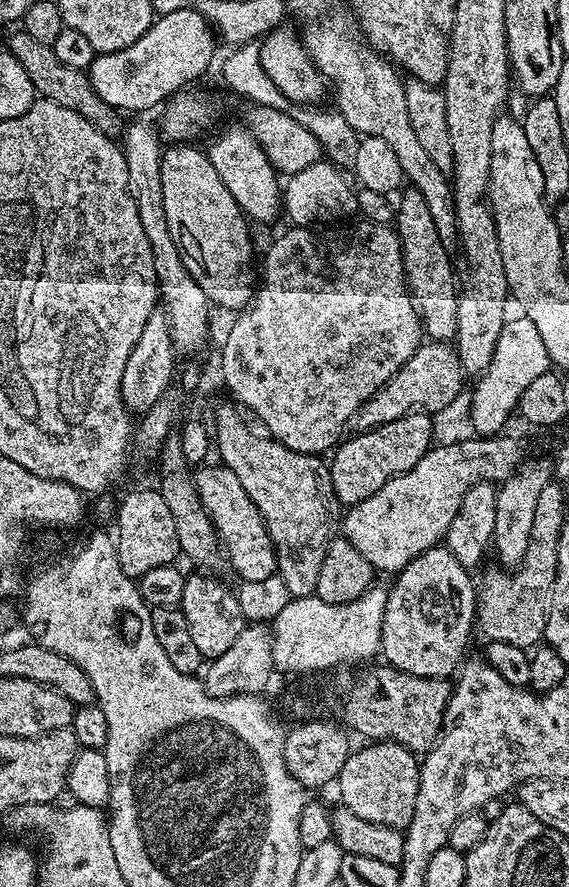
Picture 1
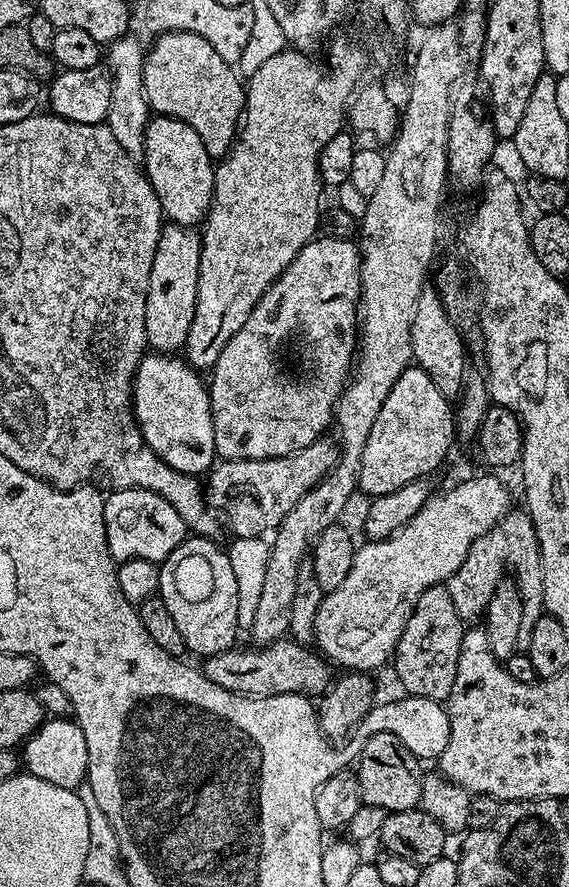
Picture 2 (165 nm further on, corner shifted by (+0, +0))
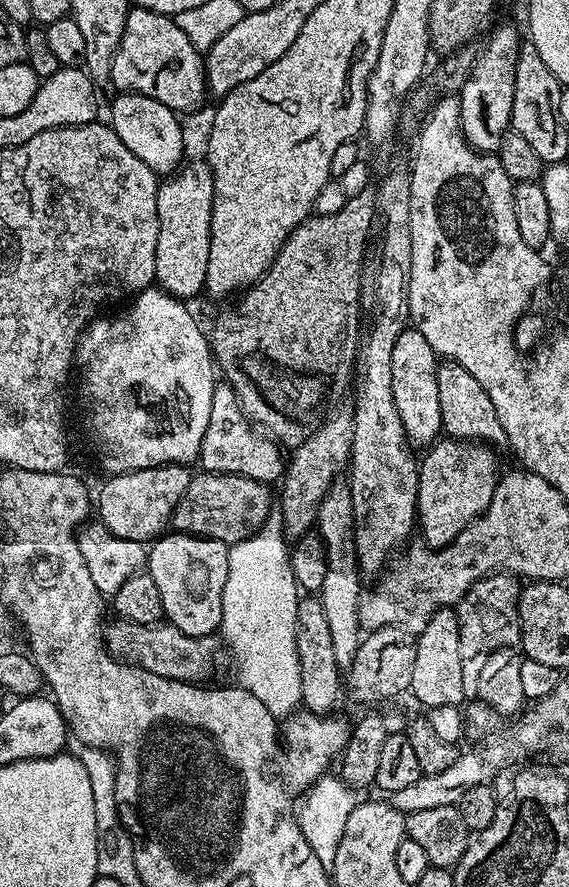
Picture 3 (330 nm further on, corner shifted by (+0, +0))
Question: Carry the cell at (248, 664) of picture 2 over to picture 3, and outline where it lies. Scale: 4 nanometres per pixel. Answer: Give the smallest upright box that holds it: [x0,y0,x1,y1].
[104,619,222,684]

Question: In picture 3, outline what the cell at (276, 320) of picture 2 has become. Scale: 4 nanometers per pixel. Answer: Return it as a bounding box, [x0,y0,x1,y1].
[199,383,286,485]

